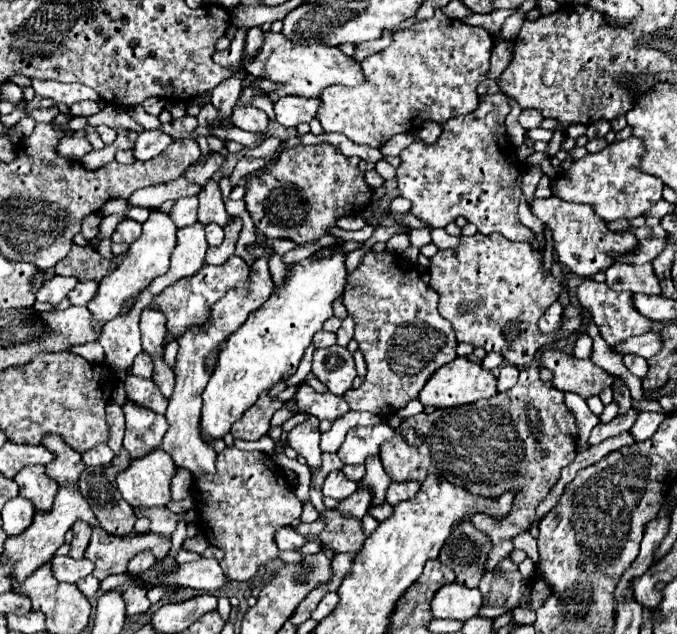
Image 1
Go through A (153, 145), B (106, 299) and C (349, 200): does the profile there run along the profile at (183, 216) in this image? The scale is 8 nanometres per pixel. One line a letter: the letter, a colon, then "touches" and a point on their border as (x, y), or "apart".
A: apart
B: touches (173, 221)
C: apart

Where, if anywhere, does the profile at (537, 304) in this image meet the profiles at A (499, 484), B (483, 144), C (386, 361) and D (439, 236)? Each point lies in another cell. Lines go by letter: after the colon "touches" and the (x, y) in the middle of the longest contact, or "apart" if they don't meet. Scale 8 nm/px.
A: touches (529, 364)
B: touches (506, 237)
C: touches (441, 314)
D: touches (451, 248)

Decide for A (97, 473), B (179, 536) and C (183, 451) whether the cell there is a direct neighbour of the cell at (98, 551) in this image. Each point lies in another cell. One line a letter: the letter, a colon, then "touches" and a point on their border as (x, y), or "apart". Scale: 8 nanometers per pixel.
A: touches (114, 533)
B: touches (170, 546)
C: apart

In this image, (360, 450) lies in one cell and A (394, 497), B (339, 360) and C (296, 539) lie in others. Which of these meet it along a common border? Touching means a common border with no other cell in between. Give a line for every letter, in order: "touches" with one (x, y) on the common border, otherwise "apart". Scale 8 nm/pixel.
A: apart
B: apart
C: apart

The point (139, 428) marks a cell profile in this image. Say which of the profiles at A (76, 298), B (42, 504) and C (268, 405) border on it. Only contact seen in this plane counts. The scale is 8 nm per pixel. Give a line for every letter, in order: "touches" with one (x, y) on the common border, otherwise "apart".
A: apart
B: apart
C: apart

